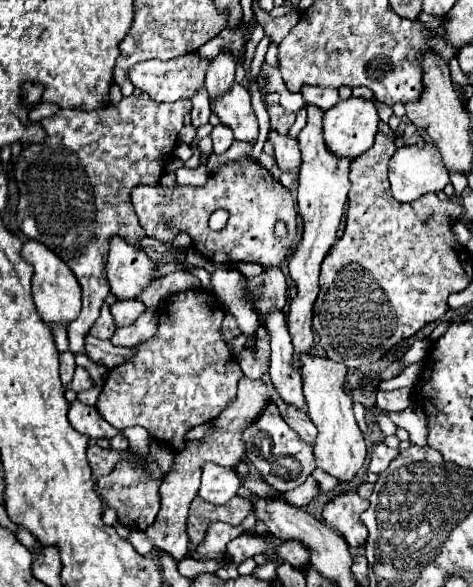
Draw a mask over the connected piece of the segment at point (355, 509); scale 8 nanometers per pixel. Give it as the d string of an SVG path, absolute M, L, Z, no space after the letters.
M349 489L337 495L333 501L329 501L323 507L321 515L329 527L333 527L345 537L349 547L357 547L357 545L363 545L367 539L367 529L359 519L359 515L367 507L369 507L369 501L361 499L357 489Z

